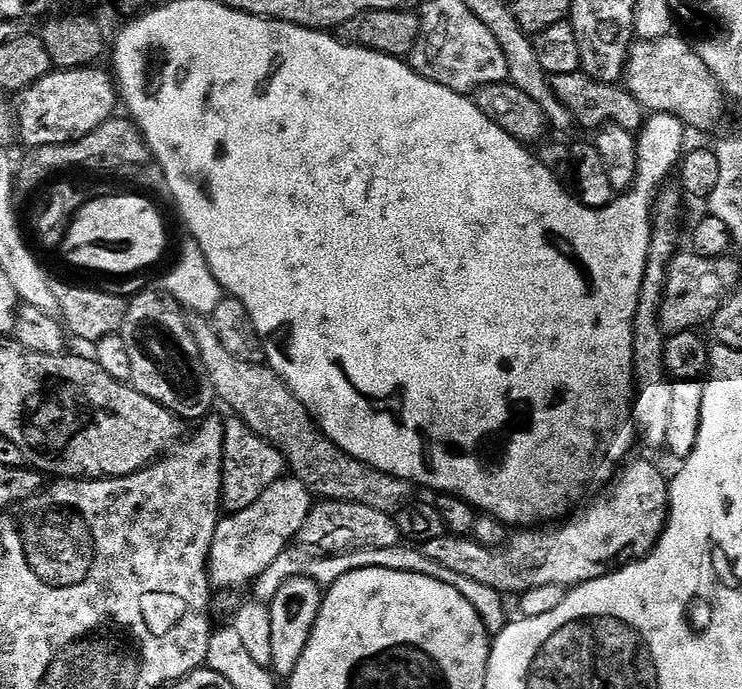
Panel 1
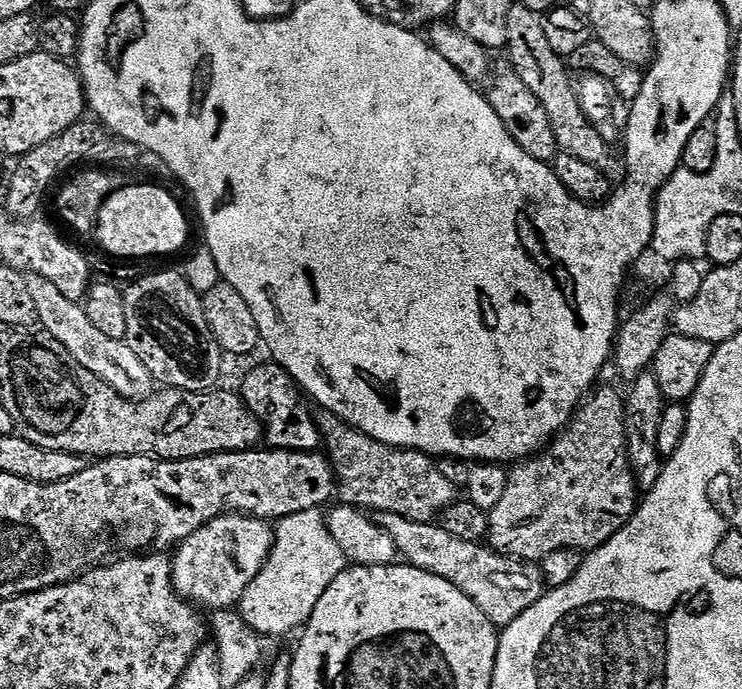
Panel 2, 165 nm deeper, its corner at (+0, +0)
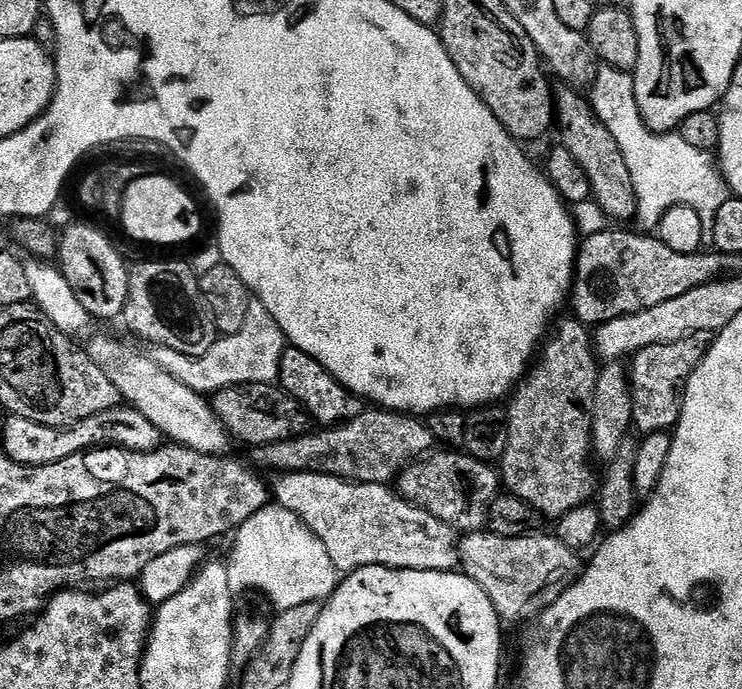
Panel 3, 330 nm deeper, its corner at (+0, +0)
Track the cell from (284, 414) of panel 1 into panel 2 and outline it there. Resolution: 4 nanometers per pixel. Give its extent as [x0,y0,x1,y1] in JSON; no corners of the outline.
[318,411,458,524]

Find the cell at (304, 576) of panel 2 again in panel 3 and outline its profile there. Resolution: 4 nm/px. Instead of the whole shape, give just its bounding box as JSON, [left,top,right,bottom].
[226,503,339,611]

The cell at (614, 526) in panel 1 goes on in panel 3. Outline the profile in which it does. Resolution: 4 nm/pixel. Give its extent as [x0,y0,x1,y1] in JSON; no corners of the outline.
[502,320,600,518]

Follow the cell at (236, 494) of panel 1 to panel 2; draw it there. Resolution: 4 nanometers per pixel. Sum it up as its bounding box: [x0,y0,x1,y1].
[238,362,322,452]

